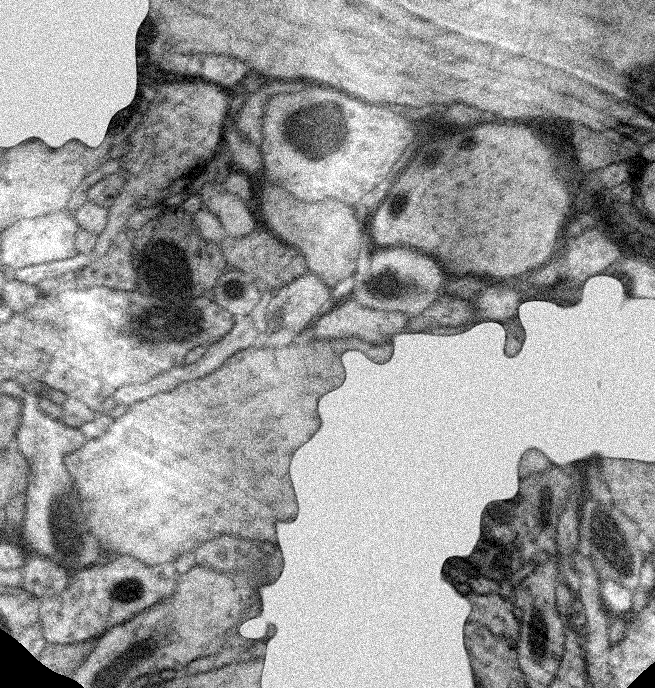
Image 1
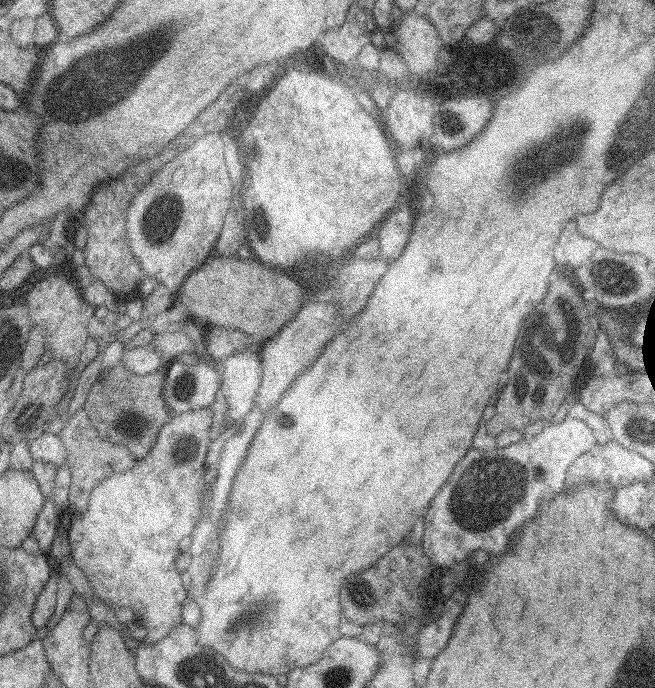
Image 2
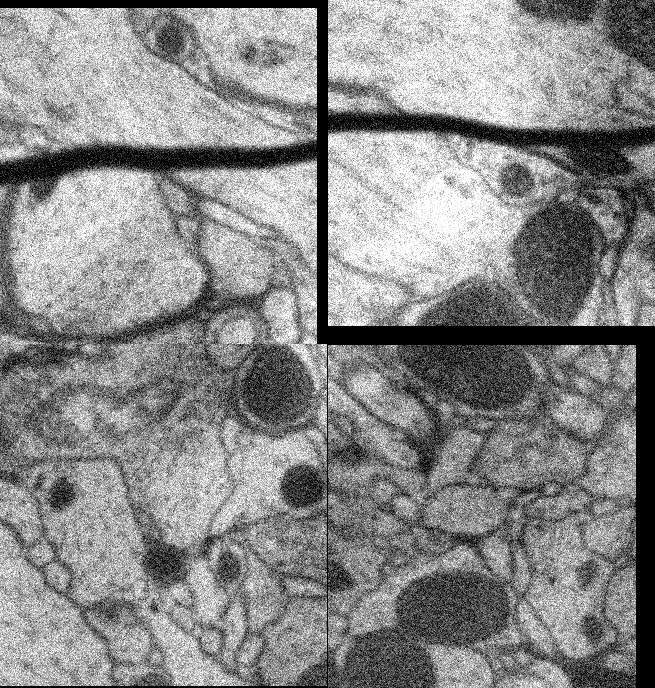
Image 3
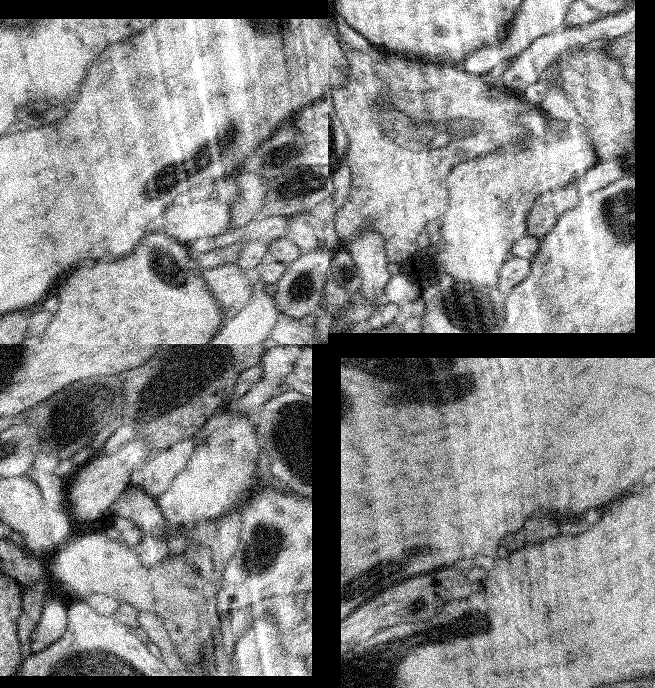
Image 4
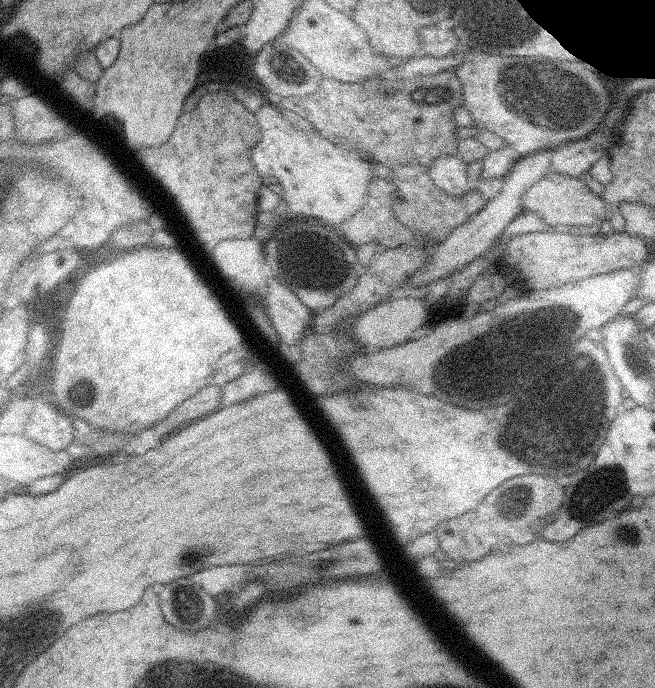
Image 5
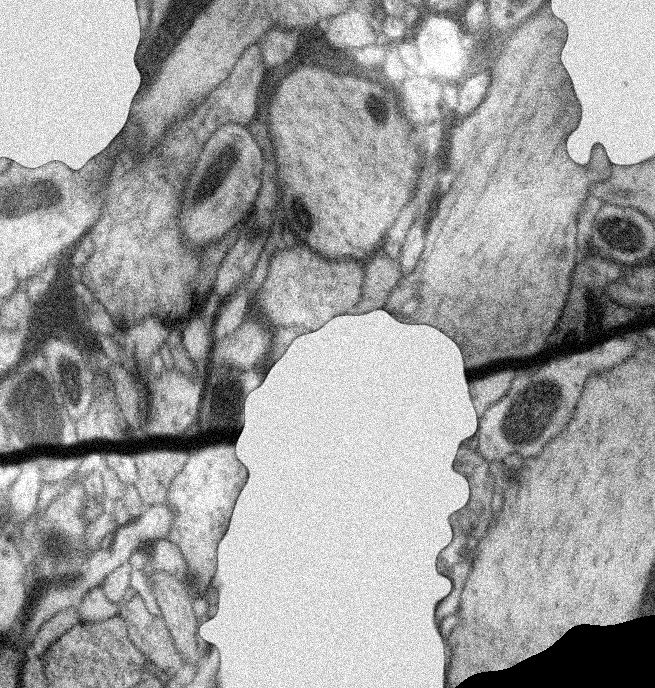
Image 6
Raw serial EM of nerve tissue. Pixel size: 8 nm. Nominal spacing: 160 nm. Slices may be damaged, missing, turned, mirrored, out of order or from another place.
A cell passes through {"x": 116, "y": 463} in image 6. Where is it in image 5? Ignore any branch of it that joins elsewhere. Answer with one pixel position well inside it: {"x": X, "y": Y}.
{"x": 448, "y": 171}

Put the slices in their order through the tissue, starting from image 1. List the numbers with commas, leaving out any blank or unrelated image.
1, 2, 6, 5, 3, 4

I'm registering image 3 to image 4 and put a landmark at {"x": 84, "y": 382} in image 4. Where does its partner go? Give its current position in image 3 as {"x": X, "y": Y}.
{"x": 476, "y": 295}

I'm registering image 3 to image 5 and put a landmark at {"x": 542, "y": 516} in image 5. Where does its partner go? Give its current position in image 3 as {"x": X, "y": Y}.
{"x": 546, "y": 175}

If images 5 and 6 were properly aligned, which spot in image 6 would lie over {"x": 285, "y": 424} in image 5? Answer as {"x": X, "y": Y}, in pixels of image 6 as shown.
{"x": 434, "y": 303}

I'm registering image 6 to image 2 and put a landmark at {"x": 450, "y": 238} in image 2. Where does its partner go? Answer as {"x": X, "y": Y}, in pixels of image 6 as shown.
{"x": 468, "y": 221}

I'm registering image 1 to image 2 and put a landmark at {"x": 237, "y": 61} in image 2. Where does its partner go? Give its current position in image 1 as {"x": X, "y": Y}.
{"x": 485, "y": 87}

